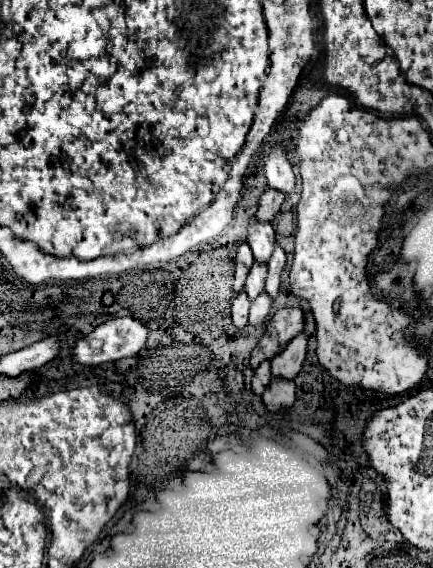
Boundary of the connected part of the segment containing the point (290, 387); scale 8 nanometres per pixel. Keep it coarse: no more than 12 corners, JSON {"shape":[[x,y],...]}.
{"shape":[[273,379],[263,393],[271,413],[291,409],[295,383]]}

